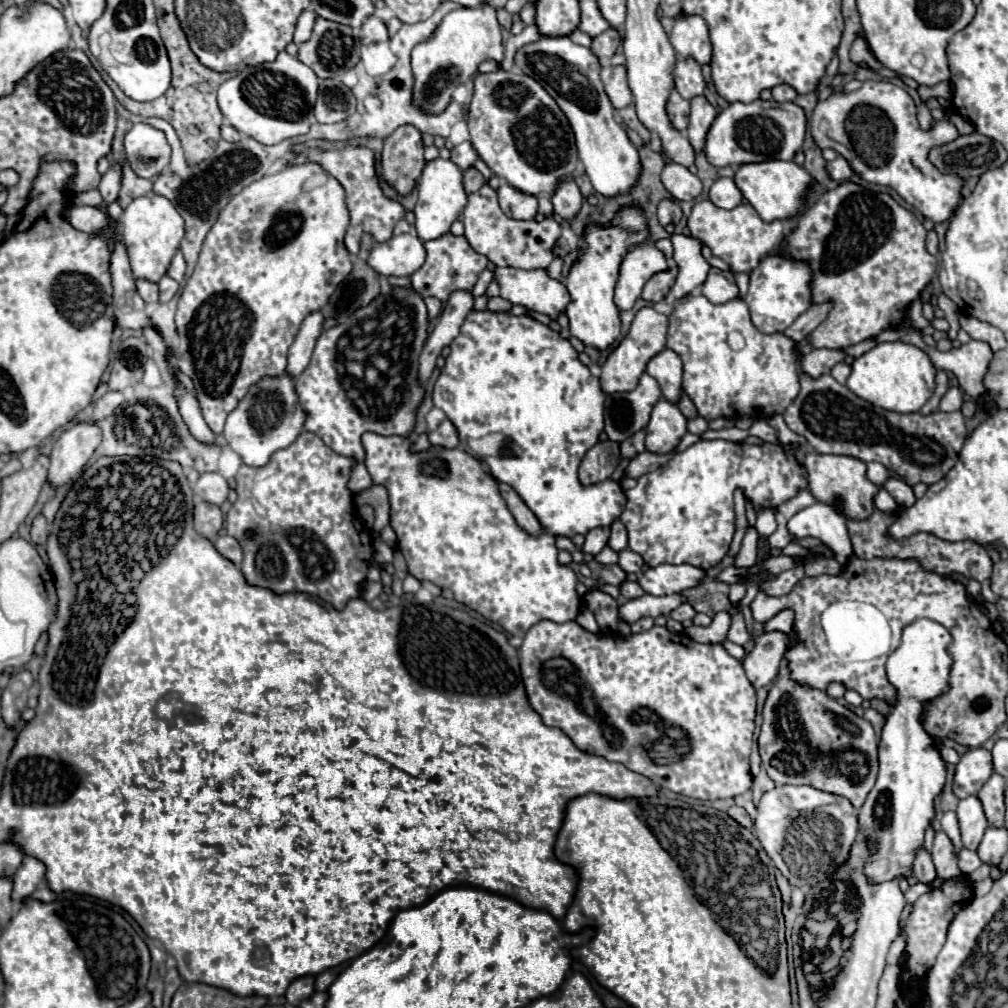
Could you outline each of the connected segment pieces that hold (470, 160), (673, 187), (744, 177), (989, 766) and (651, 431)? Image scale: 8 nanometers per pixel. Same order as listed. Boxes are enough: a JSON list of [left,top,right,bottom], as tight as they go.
[[450,142,478,170],[662,164,702,200],[734,160,812,220],[954,748,994,798],[646,398,686,454]]

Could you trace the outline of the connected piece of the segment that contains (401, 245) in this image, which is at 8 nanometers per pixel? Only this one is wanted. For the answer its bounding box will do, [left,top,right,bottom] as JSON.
[370,234,426,276]

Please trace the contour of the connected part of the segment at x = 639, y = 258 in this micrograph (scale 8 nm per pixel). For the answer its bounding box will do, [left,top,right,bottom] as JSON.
[616,246,670,310]

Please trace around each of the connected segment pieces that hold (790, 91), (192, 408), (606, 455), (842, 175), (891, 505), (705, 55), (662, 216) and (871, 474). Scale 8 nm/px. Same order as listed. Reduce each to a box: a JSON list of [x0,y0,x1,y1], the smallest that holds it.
[[772,84,798,102],[176,384,214,442],[578,440,620,486],[828,156,852,182],[874,488,898,514],[670,12,712,64],[658,198,682,226],[866,462,888,486]]

